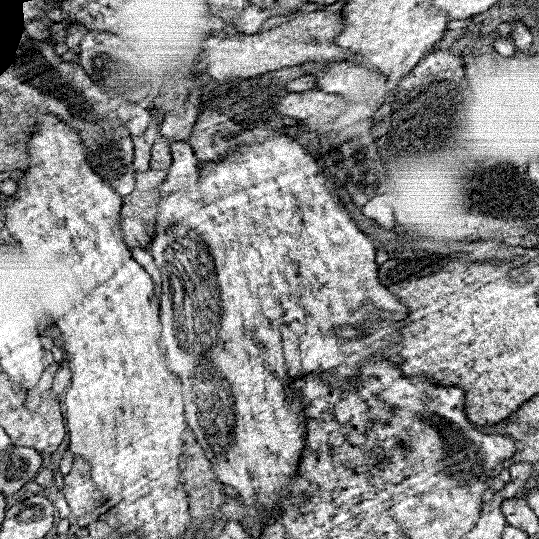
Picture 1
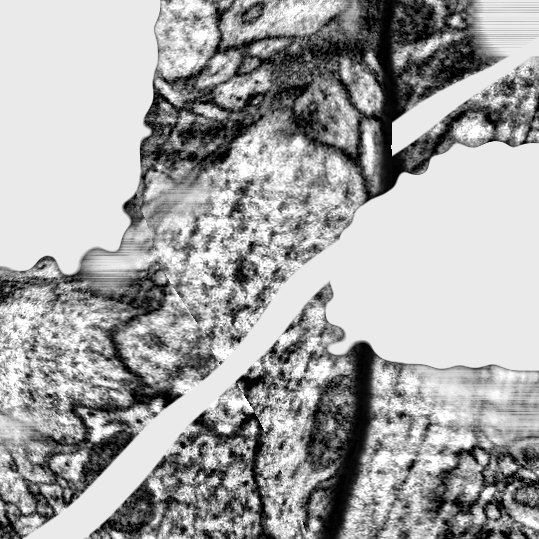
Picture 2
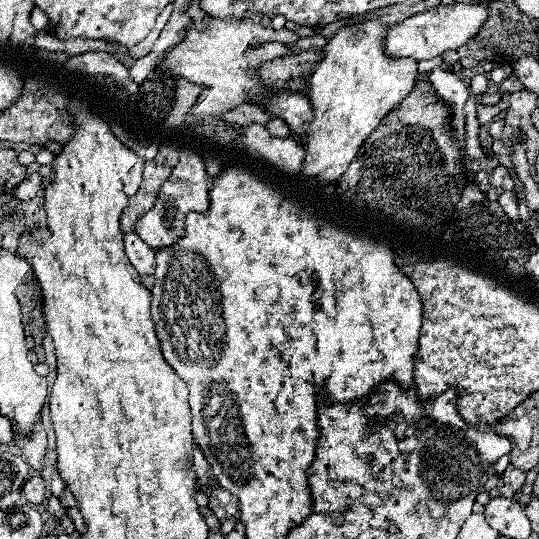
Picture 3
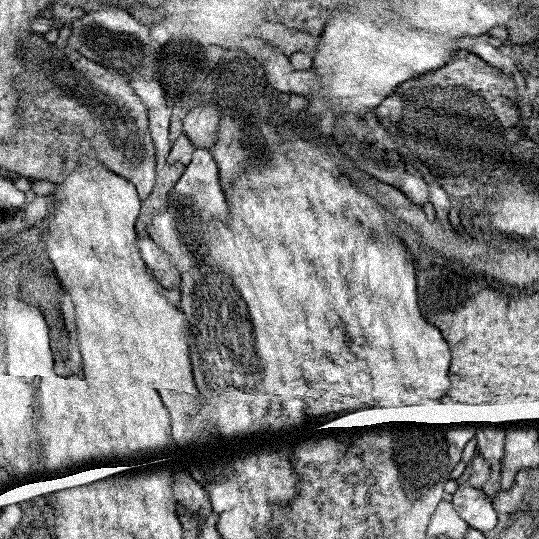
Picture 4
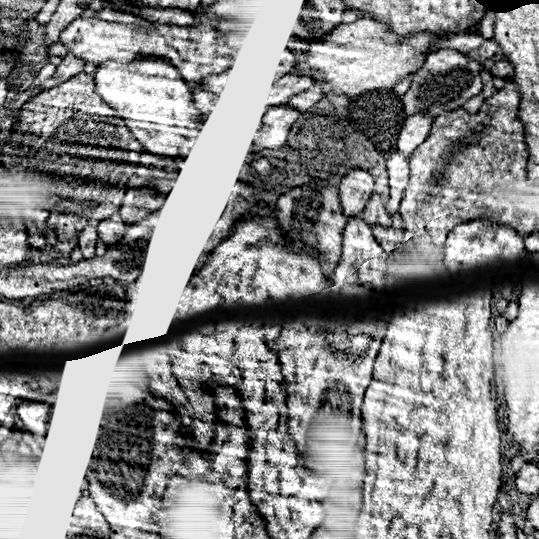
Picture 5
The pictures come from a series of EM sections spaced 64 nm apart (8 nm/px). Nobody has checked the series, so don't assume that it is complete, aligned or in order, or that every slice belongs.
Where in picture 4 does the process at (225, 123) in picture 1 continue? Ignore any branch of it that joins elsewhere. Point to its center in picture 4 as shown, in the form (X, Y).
(238, 145)

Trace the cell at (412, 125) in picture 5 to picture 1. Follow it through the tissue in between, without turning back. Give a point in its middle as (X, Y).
(133, 118)

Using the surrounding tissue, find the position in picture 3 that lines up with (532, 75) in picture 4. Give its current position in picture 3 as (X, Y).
(483, 103)

